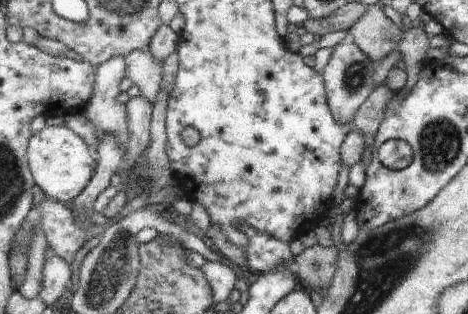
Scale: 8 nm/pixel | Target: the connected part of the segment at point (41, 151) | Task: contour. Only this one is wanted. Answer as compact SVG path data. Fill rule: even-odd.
M66 126L45 127L31 138L29 160L37 184L58 202L73 202L93 182L99 165L90 145Z

